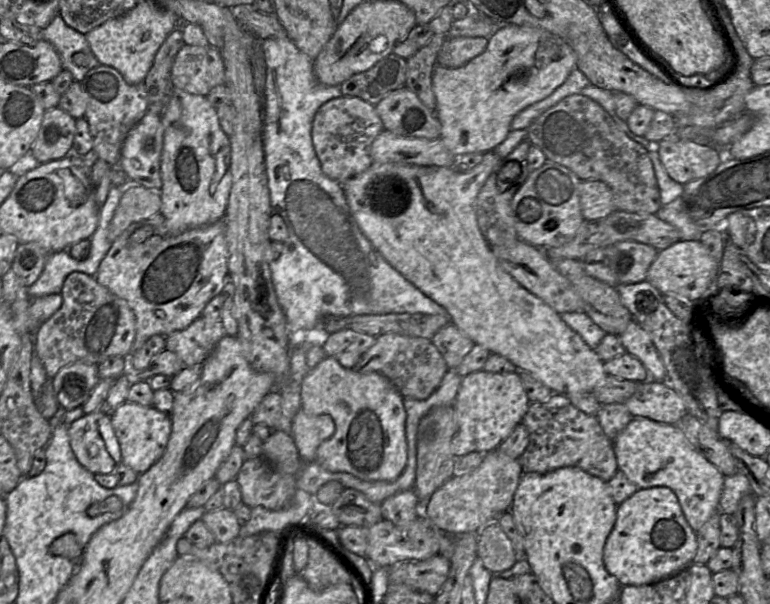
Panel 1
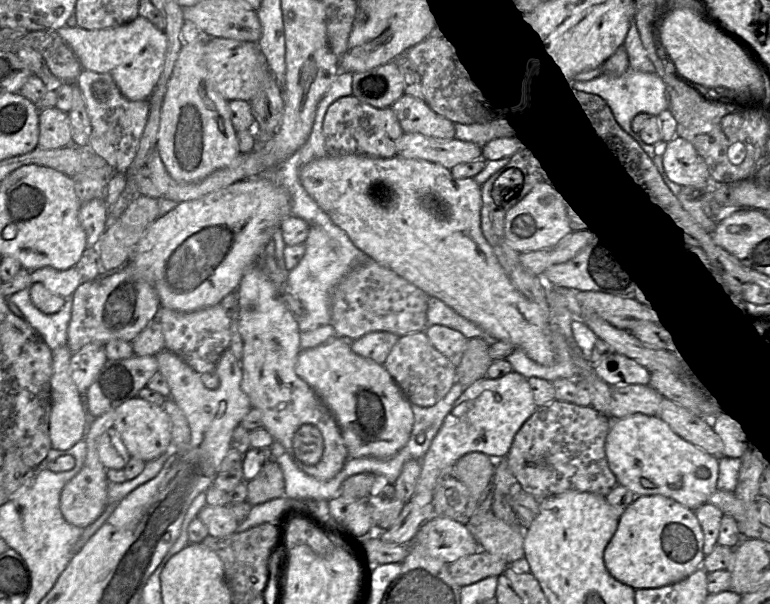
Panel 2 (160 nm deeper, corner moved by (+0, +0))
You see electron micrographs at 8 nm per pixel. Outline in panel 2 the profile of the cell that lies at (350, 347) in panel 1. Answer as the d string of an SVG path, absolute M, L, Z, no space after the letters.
M373 331L350 341L350 347L356 354L383 364L399 336L388 331Z

